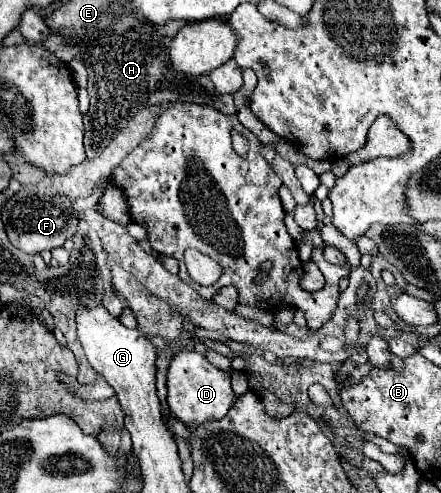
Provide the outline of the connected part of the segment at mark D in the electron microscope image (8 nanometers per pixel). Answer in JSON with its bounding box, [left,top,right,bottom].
[166,350,236,427]

